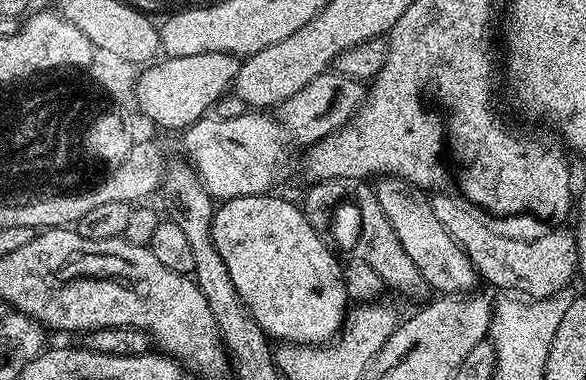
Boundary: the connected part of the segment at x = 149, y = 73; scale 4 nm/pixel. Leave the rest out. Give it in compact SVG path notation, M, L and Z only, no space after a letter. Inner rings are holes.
M225 52L170 56L153 62L136 77L135 99L139 115L145 121L153 120L160 128L188 128L233 87L240 66L237 57Z

